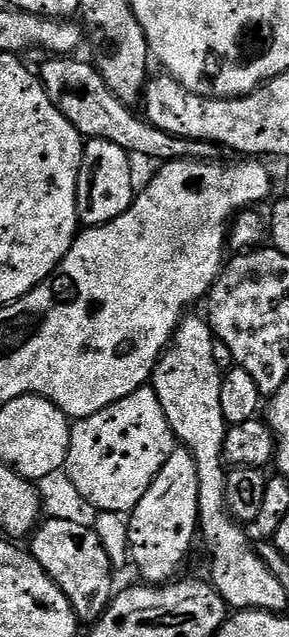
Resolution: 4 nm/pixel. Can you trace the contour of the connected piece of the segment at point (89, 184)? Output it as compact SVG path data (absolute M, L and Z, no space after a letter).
M101 138L85 141L77 184L77 220L82 226L105 225L123 215L133 205L133 165L131 154Z

